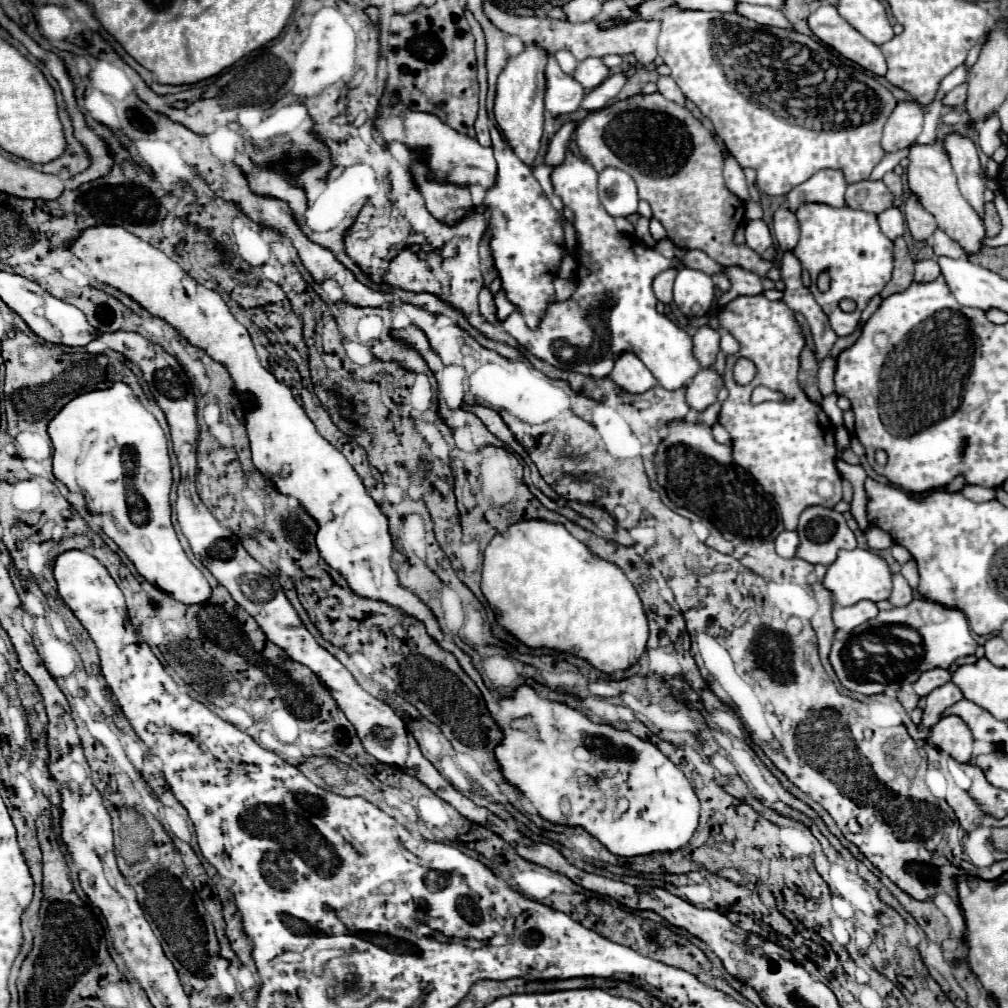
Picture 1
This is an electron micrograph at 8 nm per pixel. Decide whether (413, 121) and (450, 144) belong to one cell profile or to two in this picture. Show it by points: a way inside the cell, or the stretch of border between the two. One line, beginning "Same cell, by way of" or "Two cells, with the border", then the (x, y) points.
Same cell, by way of (432, 127)

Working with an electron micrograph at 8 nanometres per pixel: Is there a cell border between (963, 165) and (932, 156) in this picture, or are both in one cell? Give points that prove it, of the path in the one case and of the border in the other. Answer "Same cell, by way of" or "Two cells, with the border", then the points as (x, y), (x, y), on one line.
Two cells, with the border (944, 152), (950, 159), (952, 168), (957, 176), (957, 185), (962, 191), (964, 198), (983, 217)

